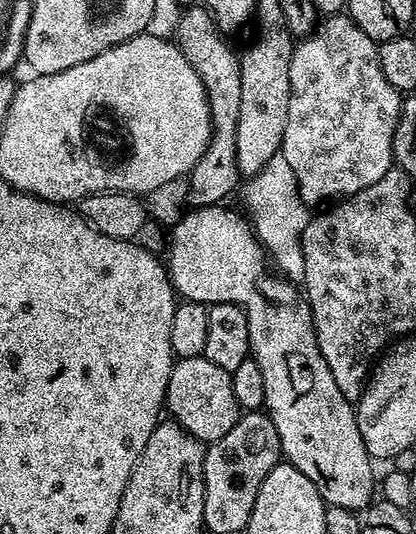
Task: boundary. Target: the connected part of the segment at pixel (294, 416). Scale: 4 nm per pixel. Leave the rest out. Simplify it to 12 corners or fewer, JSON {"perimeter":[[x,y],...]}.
{"perimeter":[[220,204],[170,227],[188,302],[249,320],[282,457],[327,506],[377,474],[321,356],[306,297]]}

